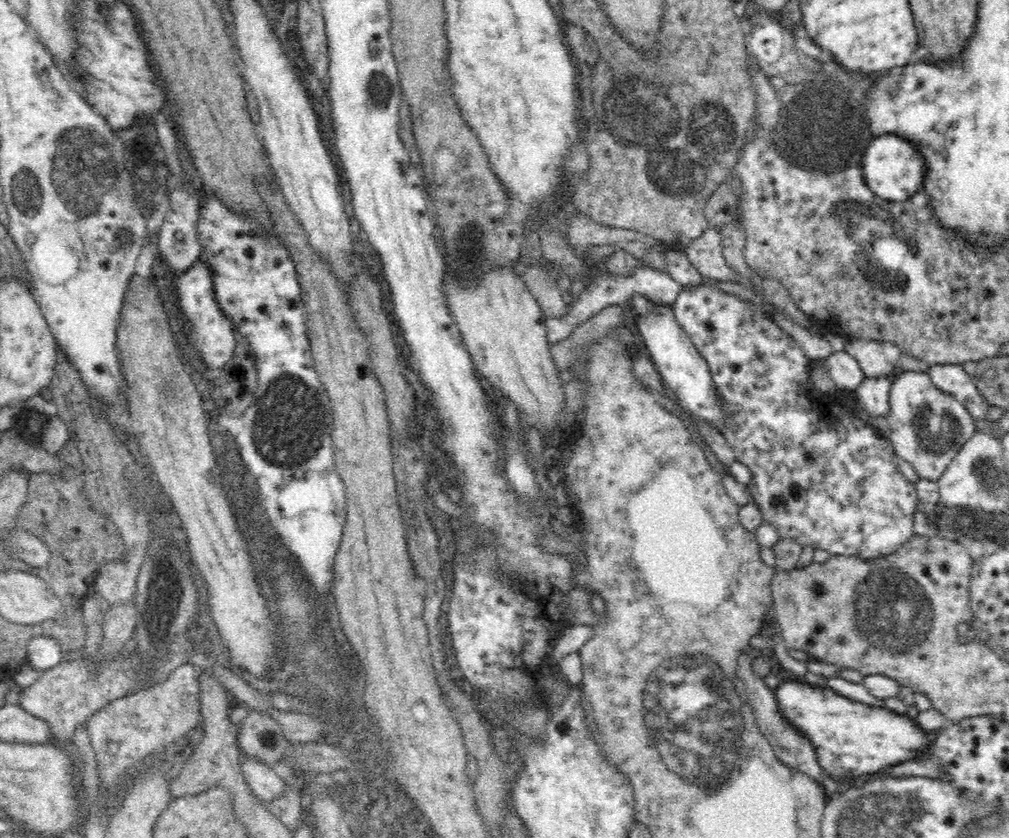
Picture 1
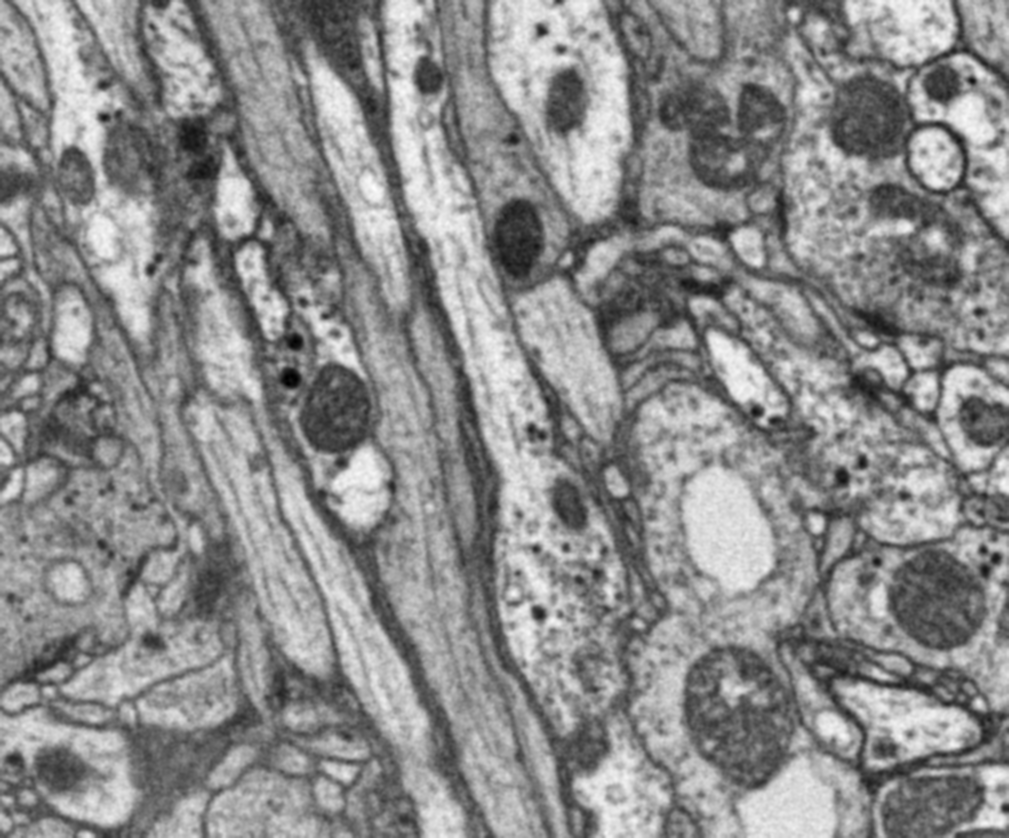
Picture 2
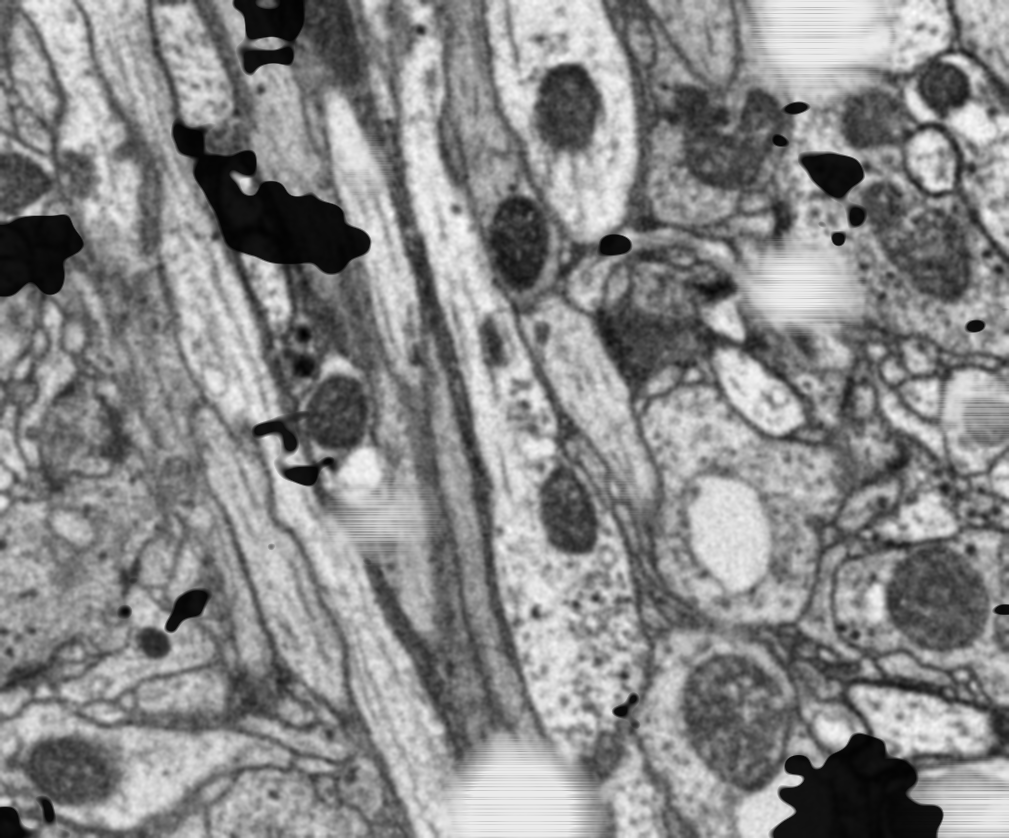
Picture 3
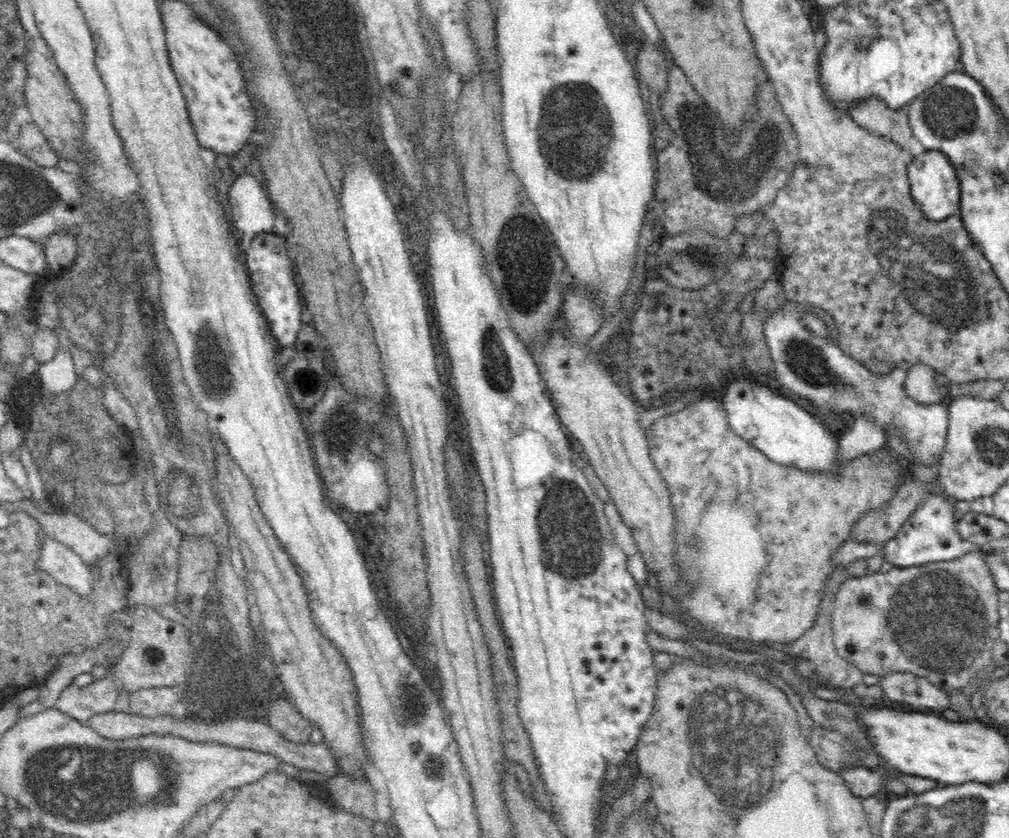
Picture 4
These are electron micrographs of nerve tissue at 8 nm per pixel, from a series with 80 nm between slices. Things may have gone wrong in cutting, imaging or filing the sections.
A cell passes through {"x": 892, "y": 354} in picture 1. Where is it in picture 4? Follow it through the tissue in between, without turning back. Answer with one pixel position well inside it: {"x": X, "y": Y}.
{"x": 921, "y": 385}

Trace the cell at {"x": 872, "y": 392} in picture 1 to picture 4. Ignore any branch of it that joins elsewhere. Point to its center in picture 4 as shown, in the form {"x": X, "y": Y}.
{"x": 805, "y": 361}

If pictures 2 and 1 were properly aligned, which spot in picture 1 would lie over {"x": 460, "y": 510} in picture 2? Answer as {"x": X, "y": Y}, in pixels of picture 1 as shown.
{"x": 414, "y": 523}

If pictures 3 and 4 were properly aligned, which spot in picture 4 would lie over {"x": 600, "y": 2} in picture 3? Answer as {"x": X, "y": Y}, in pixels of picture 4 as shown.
{"x": 607, "y": 20}

